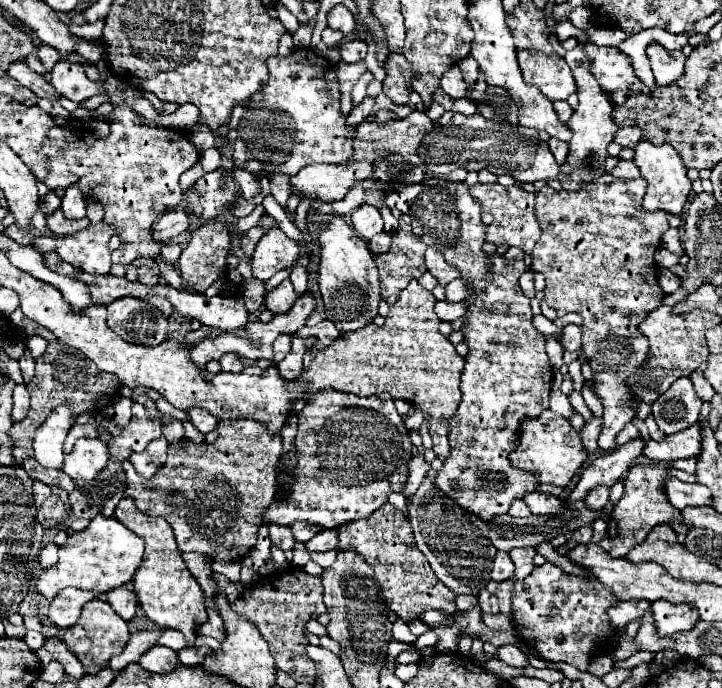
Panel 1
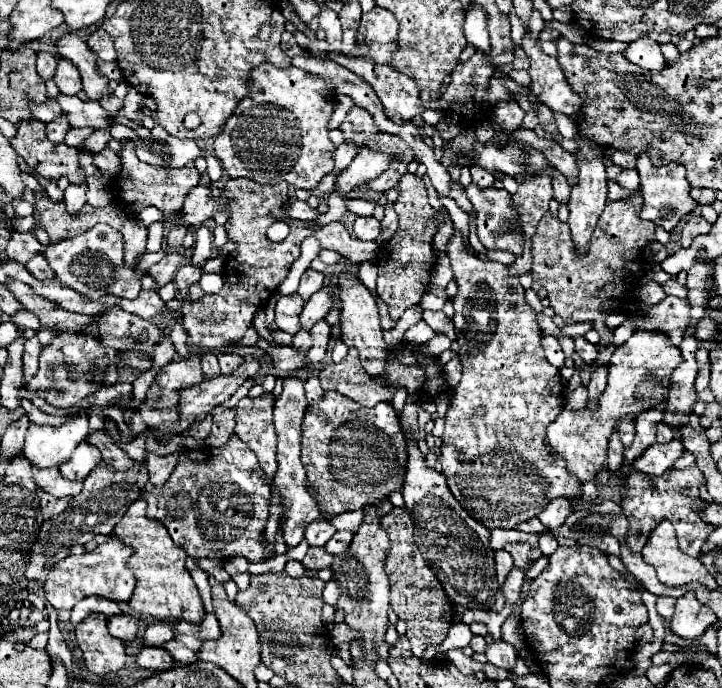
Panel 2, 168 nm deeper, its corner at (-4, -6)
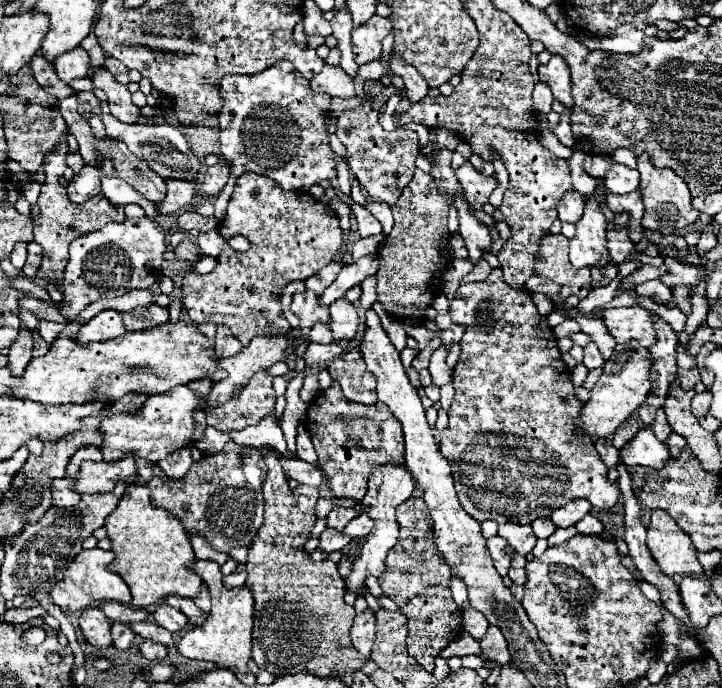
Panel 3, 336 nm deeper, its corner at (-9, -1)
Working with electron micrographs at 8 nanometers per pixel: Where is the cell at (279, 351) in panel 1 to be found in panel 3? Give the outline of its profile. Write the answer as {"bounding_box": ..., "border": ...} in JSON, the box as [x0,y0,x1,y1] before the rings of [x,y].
{"bounding_box":[310,324,332,344],"border":[[[318,324],[310,330],[310,342],[318,344],[330,344],[332,342],[332,330],[328,324]]]}

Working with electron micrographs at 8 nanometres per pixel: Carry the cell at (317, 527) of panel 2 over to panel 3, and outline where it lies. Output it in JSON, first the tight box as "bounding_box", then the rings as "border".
{"bounding_box":[326,507,358,530],"border":[[[336,507],[326,518],[328,522],[328,528],[334,528],[334,530],[343,530],[343,528],[352,520],[358,516],[358,510],[356,508],[344,508]]]}

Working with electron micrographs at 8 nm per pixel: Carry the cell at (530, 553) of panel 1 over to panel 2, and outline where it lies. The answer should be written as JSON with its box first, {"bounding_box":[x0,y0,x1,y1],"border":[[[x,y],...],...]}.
{"bounding_box":[505,543,531,569],"border":[[[507,543],[505,551],[513,557],[515,565],[521,569],[527,569],[527,555],[529,555],[531,545],[529,543]]]}

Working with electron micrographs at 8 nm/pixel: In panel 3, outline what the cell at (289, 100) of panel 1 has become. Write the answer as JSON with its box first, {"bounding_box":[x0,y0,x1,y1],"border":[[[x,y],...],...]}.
{"bounding_box":[214,60,336,205],"border":[[[280,60],[274,66],[266,68],[262,74],[234,74],[224,76],[220,82],[220,90],[224,96],[224,106],[218,112],[220,120],[220,150],[226,162],[230,162],[230,178],[216,198],[214,205],[228,205],[234,191],[236,178],[244,172],[266,174],[268,178],[276,180],[284,190],[308,190],[312,184],[322,180],[336,178],[336,164],[334,154],[328,144],[328,130],[326,130],[326,114],[330,110],[330,96],[328,94],[314,94],[310,90],[310,80],[302,78],[292,62]]]}

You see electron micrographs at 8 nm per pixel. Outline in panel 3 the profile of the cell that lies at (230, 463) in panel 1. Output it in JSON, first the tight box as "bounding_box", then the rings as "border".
{"bounding_box":[146,440,266,552],"border":[[[228,440],[222,452],[218,454],[206,454],[202,460],[194,462],[186,476],[178,480],[168,480],[154,476],[146,486],[150,488],[150,498],[154,506],[166,508],[172,516],[180,518],[184,530],[188,536],[198,534],[210,542],[210,546],[218,552],[230,552],[232,548],[248,548],[254,540],[254,534],[258,534],[258,528],[264,522],[264,498],[262,498],[262,482],[266,478],[266,464],[262,460],[262,454],[258,454],[256,448],[246,448],[246,454],[242,454],[244,446],[236,444],[234,440]]]}

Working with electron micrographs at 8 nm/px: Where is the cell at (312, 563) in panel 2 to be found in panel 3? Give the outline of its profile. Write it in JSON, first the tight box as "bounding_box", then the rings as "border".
{"bounding_box":[318,530,350,552],"border":[[[324,530],[320,534],[320,546],[318,546],[318,550],[322,550],[322,552],[342,550],[348,542],[350,542],[350,538],[344,536],[342,532],[338,532],[338,530]]]}

